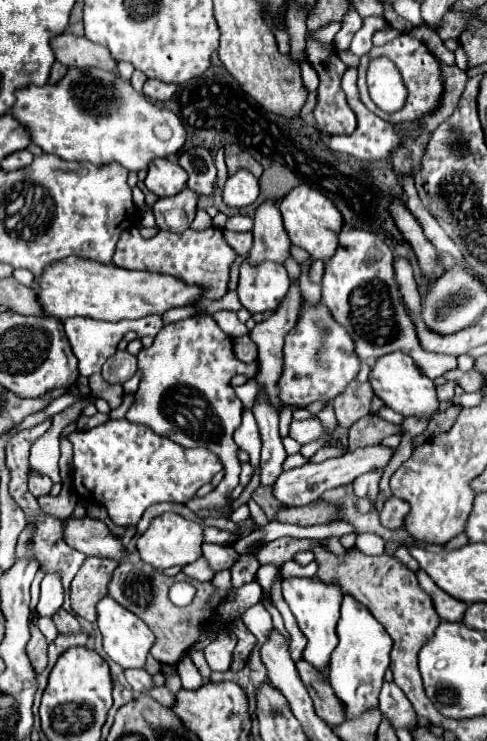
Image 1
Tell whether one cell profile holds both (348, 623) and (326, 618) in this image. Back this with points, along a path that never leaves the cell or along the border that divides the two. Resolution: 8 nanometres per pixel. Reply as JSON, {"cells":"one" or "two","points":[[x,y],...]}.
{"cells":"two","points":[[328,669],[330,655],[332,654],[332,651],[336,648],[338,642],[336,625],[337,620],[339,619],[340,603],[342,602],[343,595]]}

